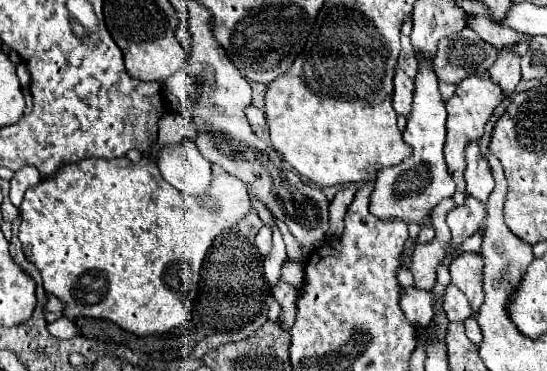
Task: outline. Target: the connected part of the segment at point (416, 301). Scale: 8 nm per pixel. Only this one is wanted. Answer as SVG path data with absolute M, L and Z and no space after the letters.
M447 259L447 263L441 263L437 267L437 283L431 291L421 291L415 287L401 289L401 307L407 319L419 329L419 333L429 325L433 317L433 305L439 297L443 297L447 285L451 283L449 279L449 263L453 259Z

